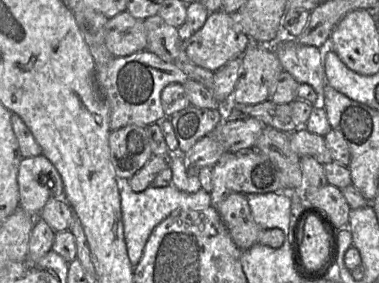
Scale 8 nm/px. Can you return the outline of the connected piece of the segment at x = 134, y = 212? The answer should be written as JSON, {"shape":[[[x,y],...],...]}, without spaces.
{"shape":[[[120,180],[120,201],[127,254],[131,265],[135,267],[142,258],[152,231],[159,223],[176,210],[199,210],[210,206],[211,195],[202,188],[195,193],[186,193],[178,190],[172,184],[166,187],[151,185],[141,192],[135,192],[130,187],[128,180]]]}

